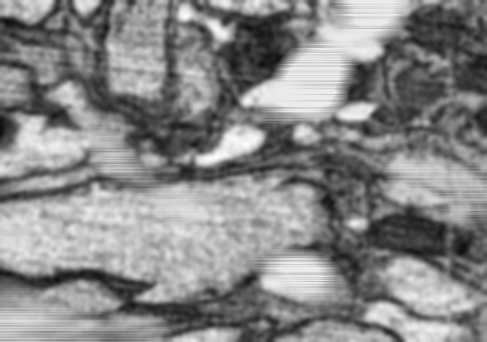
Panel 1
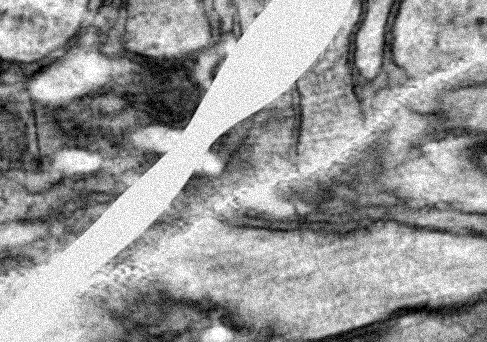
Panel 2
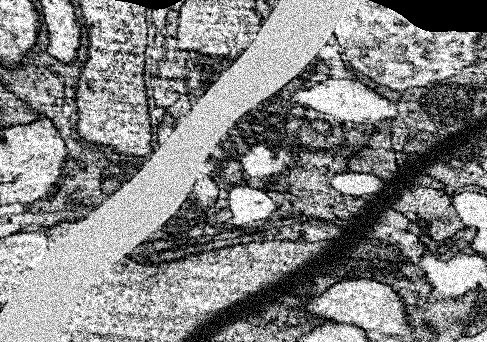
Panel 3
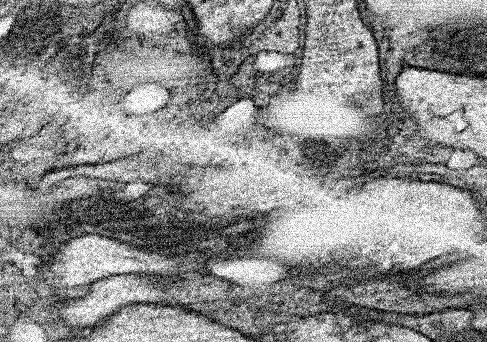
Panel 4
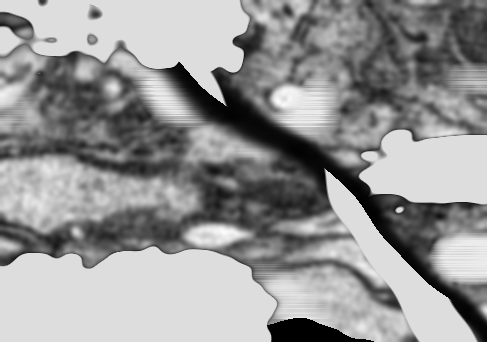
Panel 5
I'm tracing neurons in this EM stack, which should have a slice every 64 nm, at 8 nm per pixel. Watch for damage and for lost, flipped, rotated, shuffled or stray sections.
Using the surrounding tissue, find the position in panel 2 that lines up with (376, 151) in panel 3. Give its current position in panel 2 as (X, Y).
(53, 125)

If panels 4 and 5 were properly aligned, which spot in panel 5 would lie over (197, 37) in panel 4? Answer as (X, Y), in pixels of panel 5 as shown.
(255, 30)

